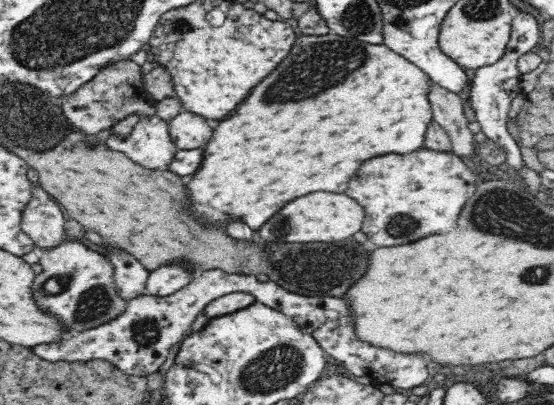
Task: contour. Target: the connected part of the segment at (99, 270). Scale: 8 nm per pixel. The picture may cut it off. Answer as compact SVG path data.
M77 239L63 242L55 249L41 249L39 253L39 264L43 266L43 271L36 275L34 281L36 300L54 313L59 313L72 326L73 336L117 319L127 311L128 303L136 298L124 297L120 293L116 266L111 258Z

